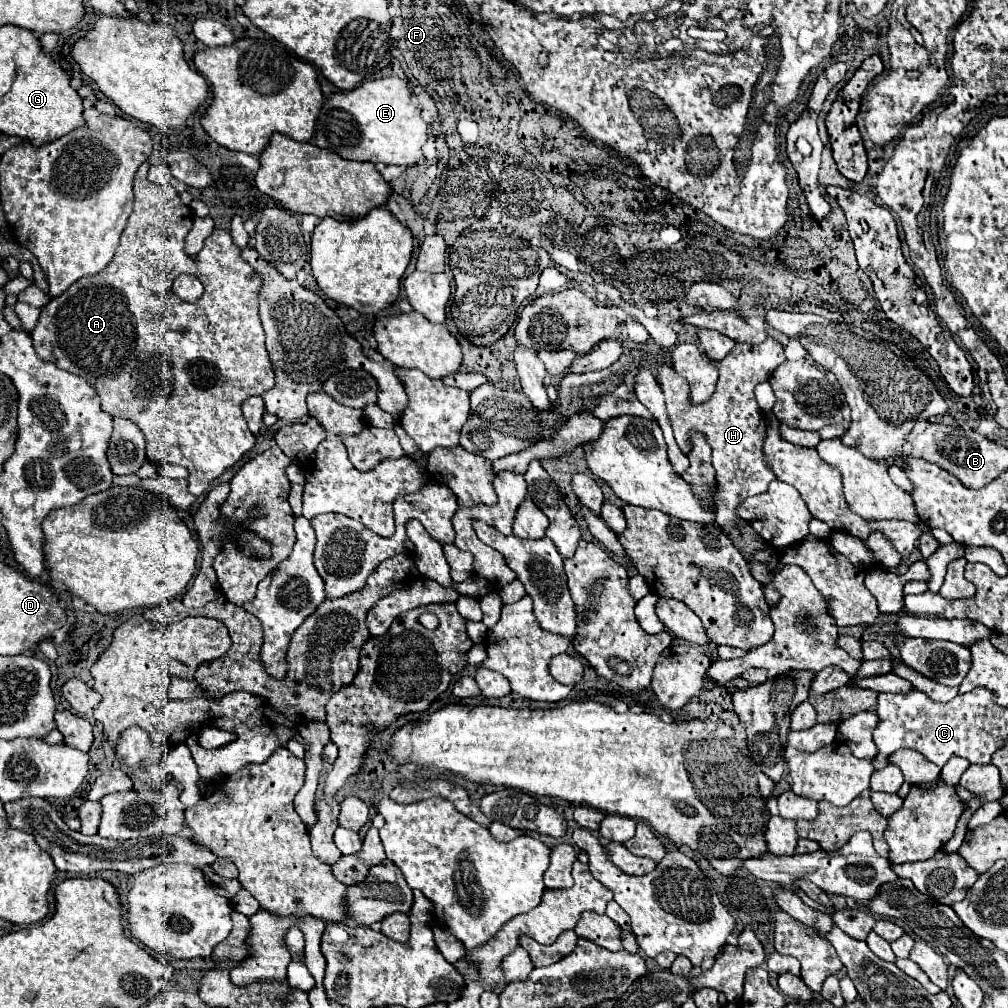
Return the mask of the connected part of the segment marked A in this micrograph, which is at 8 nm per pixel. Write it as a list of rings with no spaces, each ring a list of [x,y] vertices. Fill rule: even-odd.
[[[143,163],[135,175],[133,213],[109,267],[97,275],[81,277],[61,297],[53,297],[41,309],[31,339],[39,357],[85,377],[97,389],[103,411],[129,419],[143,431],[149,461],[187,467],[189,491],[205,495],[215,479],[255,445],[241,403],[275,385],[259,319],[261,279],[241,259],[241,249],[233,245],[225,229],[215,229],[205,241],[199,259],[189,259],[185,255],[185,235],[191,231],[191,209],[179,201],[171,185],[149,183],[147,171],[149,163]],[[183,273],[195,275],[205,287],[205,293],[195,303],[181,301],[171,289],[173,279]]]

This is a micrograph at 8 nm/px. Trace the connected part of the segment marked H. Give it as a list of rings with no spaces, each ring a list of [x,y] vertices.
[[[767,337],[763,343],[757,345],[737,343],[723,361],[715,363],[719,367],[719,387],[705,403],[699,405],[691,403],[689,385],[673,369],[659,367],[659,375],[657,375],[657,383],[667,401],[667,411],[679,449],[685,455],[691,451],[693,447],[689,441],[691,433],[701,433],[713,449],[713,467],[717,471],[717,493],[715,493],[717,525],[725,531],[727,537],[731,537],[731,541],[737,547],[741,541],[741,537],[735,535],[737,531],[735,521],[739,519],[735,515],[737,507],[749,495],[763,493],[769,487],[769,483],[775,479],[761,449],[767,429],[765,429],[765,415],[755,401],[753,389],[755,385],[767,381],[783,361],[785,361],[783,345],[771,337]]]

